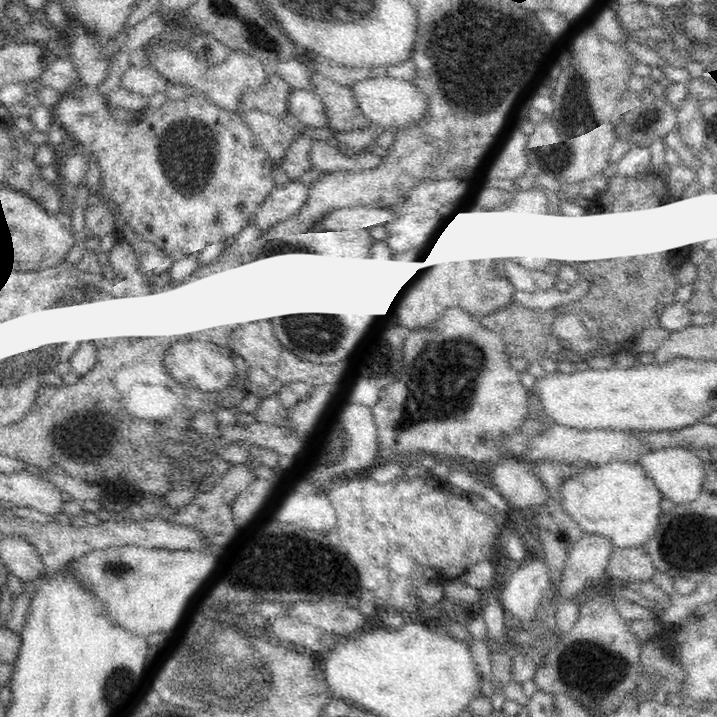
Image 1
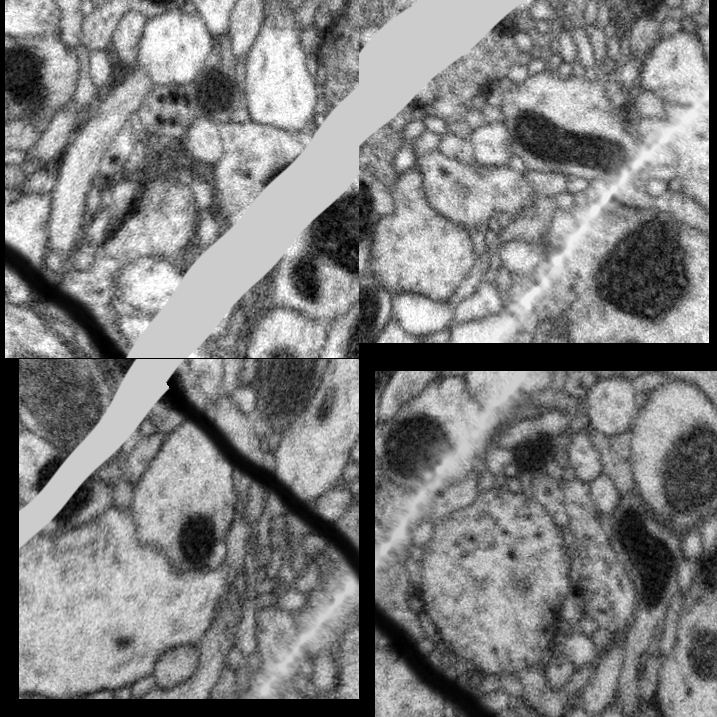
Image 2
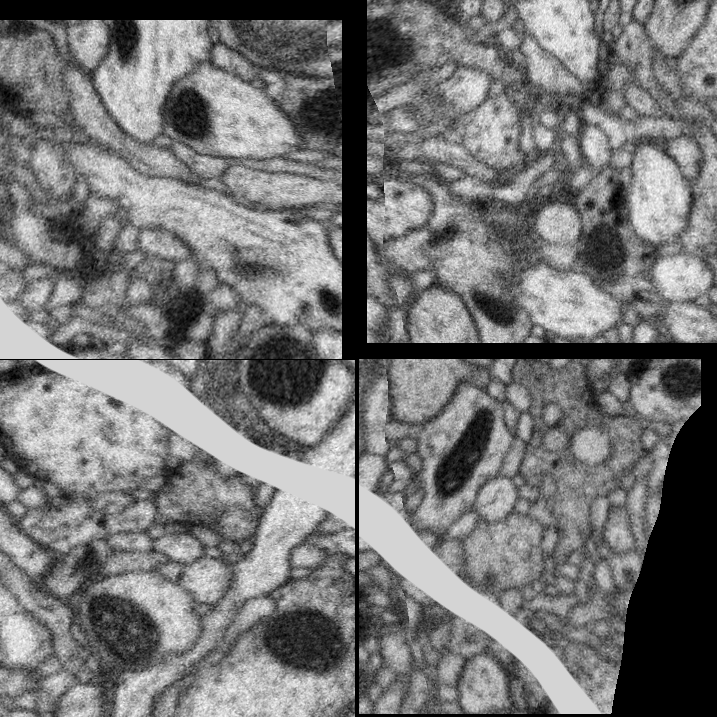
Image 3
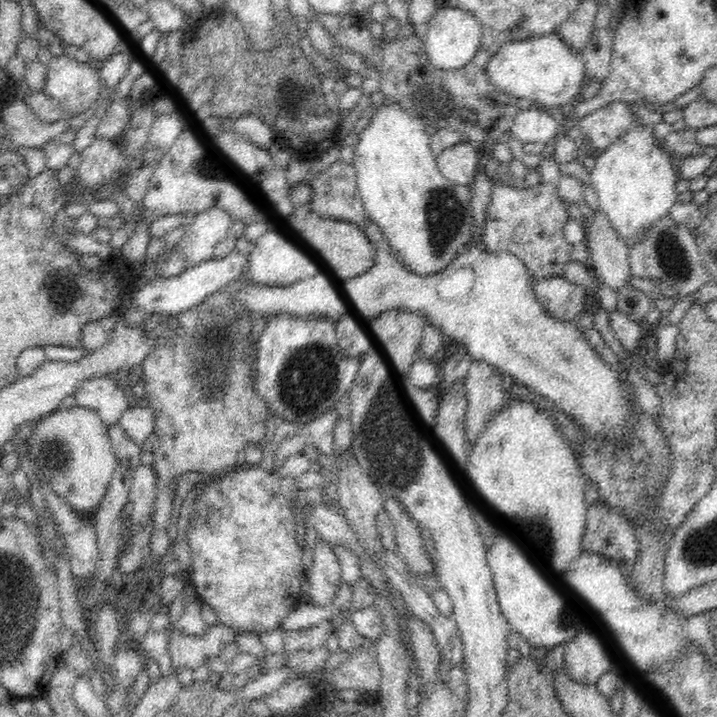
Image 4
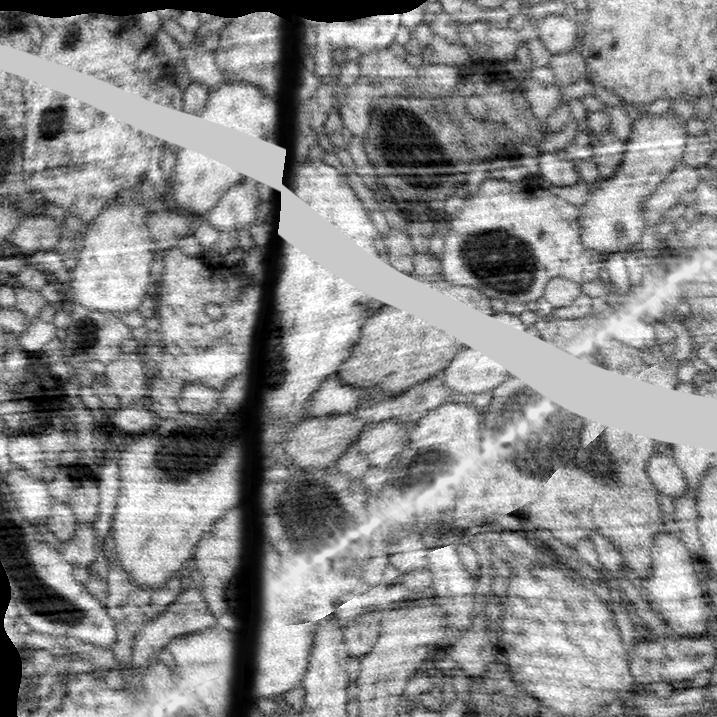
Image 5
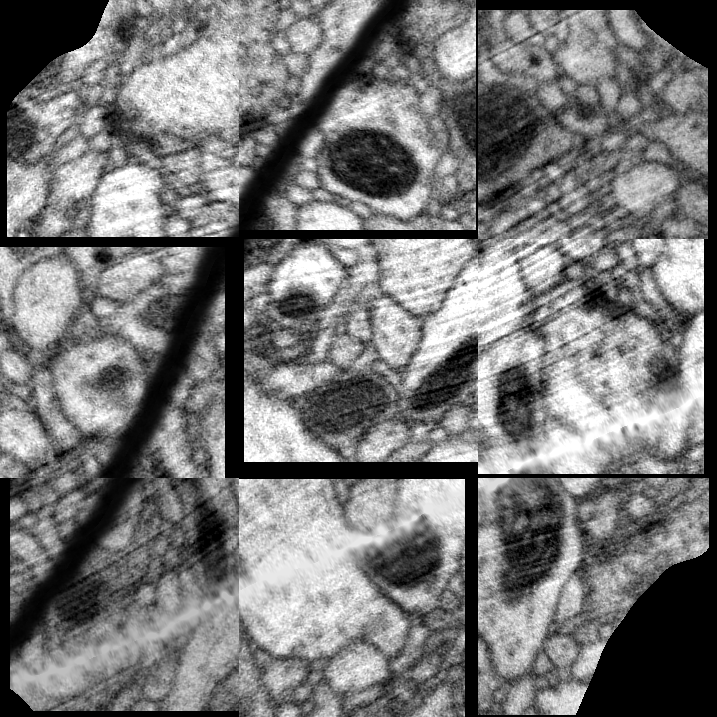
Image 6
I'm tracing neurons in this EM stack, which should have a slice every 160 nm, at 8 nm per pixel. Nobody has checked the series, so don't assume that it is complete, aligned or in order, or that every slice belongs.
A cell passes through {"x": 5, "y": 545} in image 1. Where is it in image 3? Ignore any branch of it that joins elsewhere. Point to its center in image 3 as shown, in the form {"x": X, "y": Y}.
{"x": 88, "y": 39}

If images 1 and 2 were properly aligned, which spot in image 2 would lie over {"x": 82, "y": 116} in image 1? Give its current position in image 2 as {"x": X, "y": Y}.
{"x": 553, "y": 698}

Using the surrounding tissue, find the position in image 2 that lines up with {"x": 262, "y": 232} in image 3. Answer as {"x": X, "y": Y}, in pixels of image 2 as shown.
{"x": 289, "y": 454}

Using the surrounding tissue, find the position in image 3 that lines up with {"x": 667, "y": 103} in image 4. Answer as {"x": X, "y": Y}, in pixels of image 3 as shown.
{"x": 652, "y": 39}

